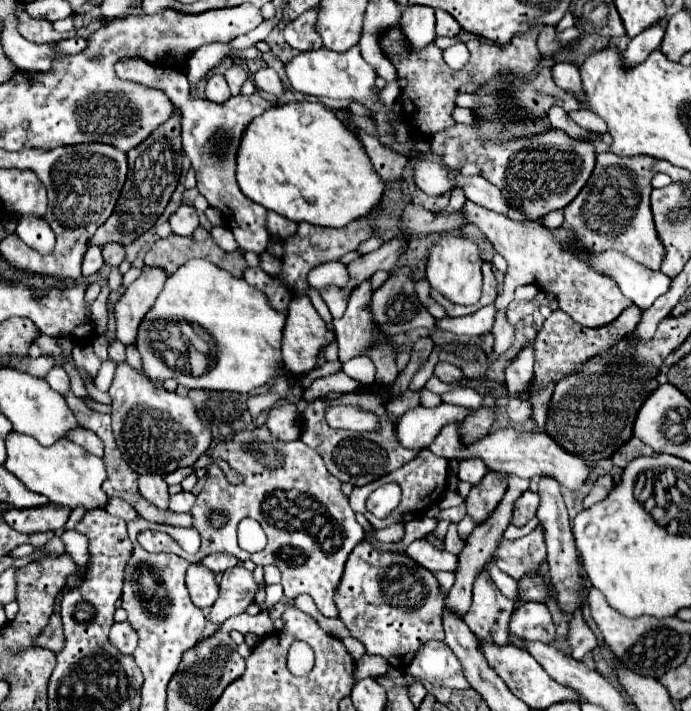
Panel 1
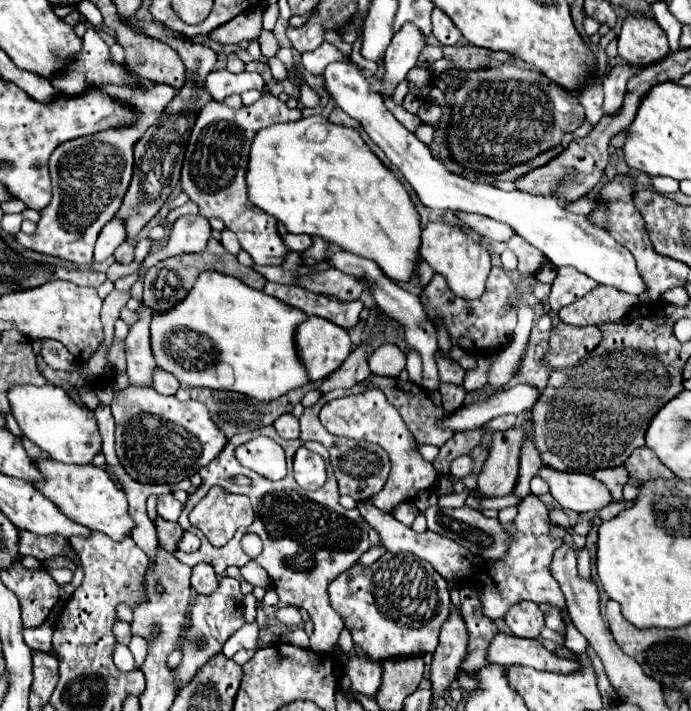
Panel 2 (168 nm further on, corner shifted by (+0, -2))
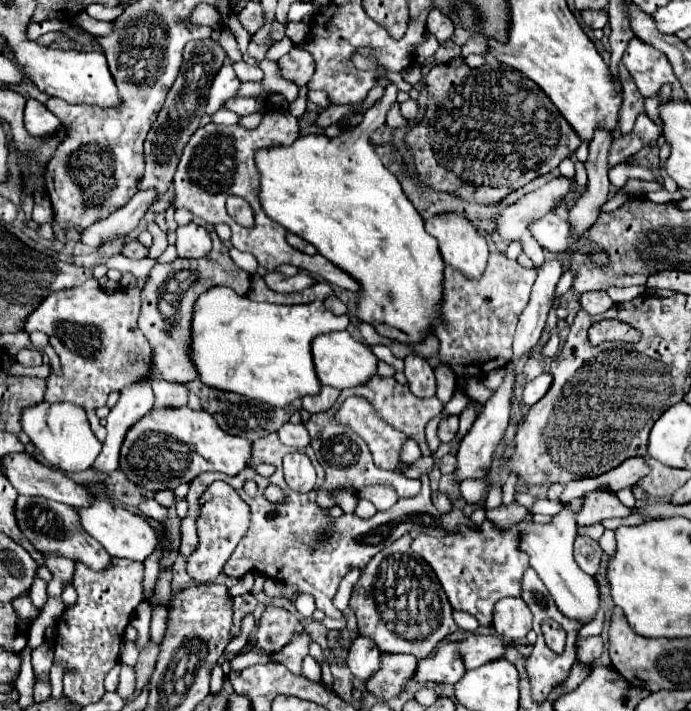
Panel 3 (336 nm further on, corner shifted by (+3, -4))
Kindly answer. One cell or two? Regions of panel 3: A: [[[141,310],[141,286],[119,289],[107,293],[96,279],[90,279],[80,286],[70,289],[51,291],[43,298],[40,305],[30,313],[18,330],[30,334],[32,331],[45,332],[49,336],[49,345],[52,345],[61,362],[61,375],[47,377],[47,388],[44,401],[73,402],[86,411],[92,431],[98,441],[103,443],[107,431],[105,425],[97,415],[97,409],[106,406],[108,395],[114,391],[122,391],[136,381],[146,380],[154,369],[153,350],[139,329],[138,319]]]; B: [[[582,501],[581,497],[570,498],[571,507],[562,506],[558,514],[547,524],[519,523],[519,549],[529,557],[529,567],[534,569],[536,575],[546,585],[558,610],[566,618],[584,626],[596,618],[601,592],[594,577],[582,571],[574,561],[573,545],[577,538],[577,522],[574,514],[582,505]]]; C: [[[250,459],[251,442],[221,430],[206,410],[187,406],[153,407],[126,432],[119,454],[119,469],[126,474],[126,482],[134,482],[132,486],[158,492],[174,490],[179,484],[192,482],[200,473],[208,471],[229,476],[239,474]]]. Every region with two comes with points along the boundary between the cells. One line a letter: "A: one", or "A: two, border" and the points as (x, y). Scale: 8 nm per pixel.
A: one
B: one
C: one

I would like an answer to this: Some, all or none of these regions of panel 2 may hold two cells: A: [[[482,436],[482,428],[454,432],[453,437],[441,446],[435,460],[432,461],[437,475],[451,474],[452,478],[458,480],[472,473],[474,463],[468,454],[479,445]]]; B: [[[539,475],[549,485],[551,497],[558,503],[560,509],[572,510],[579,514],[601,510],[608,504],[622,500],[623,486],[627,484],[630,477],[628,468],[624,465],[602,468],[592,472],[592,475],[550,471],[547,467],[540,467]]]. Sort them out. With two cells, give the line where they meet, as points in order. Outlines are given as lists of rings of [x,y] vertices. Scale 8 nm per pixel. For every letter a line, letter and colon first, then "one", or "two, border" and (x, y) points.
A: two, border (467, 455), (459, 455), (449, 465), (450, 473)
B: two, border (591, 475), (607, 488), (614, 501)

